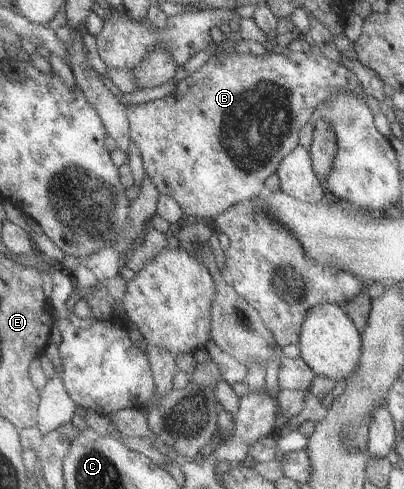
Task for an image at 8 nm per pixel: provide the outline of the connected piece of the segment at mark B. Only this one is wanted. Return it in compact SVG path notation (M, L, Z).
M313 44L313 52L310 54L310 50L308 53L305 52L293 52L288 50L286 47L284 49L277 49L275 48L272 51L267 52L265 56L256 56L251 54L241 54L241 52L229 52L227 54L224 51L217 51L217 55L213 55L208 61L203 64L200 68L195 70L192 74L186 74L184 76L180 76L179 80L177 81L176 89L171 92L171 94L166 95L161 100L153 100L151 102L147 102L146 104L130 104L127 107L127 120L129 120L130 124L130 132L131 132L131 142L133 142L134 146L137 146L139 152L141 154L142 162L144 163L144 171L145 175L151 178L151 182L155 184L155 188L159 190L160 196L171 196L184 212L186 218L198 218L198 219L205 219L210 220L211 218L215 218L215 216L219 216L219 214L223 214L229 208L234 207L235 204L244 203L247 200L251 200L251 198L255 198L258 196L265 188L267 180L270 179L272 175L275 175L278 172L279 166L282 164L283 160L286 159L291 152L295 151L295 148L300 146L300 136L302 134L302 129L309 124L309 120L311 120L311 116L313 116L313 112L319 107L320 103L323 103L333 92L351 92L351 94L355 94L355 96L359 96L359 98L363 97L364 90L361 87L359 76L355 76L355 72L351 72L349 68L345 68L339 62L335 62L335 60L329 60L325 54L323 54L323 50L317 46L317 44Z

